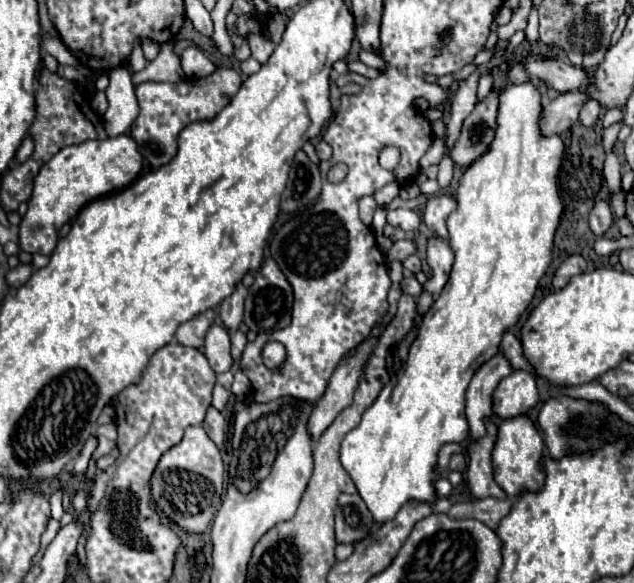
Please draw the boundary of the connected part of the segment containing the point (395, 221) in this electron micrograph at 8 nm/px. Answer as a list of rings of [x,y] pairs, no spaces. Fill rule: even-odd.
[[[394,209],[394,211],[388,211],[388,223],[392,227],[400,227],[402,231],[410,233],[420,227],[420,215],[414,213],[412,209]]]

